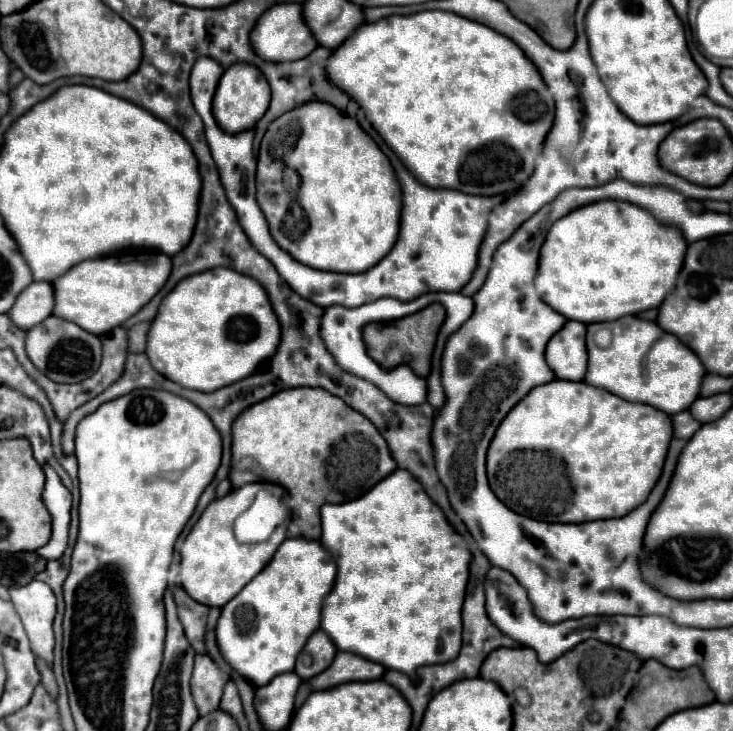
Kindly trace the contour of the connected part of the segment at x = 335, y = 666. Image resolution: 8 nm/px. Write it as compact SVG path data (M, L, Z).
M337 652L333 664L313 676L311 680L305 680L311 690L329 690L343 682L359 682L359 680L379 680L383 676L385 668L381 664L373 664L361 656L353 656L349 652Z

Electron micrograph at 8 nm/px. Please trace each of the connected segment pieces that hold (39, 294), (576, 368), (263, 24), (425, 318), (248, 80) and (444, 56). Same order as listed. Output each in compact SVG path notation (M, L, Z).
M33 282L21 296L17 296L17 304L7 312L7 316L17 324L17 328L27 330L47 316L53 310L53 286L49 282Z
M567 320L563 328L551 336L545 348L545 362L555 372L555 378L581 380L587 368L585 324Z
M275 4L273 8L269 8L269 12L265 12L265 16L261 16L261 20L257 20L257 24L253 26L249 40L253 44L253 52L257 52L261 60L269 62L293 62L305 58L317 48L317 42L303 22L301 4Z
M431 304L411 316L393 320L393 326L367 324L363 328L363 340L367 346L367 354L385 370L391 370L399 364L409 364L417 376L425 378L429 374L429 360L431 360L435 336L443 320L445 320L445 308L441 308L441 304Z
M233 64L223 72L219 80L217 92L213 96L213 116L217 124L223 128L223 132L229 132L229 134L245 132L249 128L255 128L255 124L261 120L261 116L269 108L269 100L271 100L271 92L263 74L255 66Z
M427 10L427 12L417 12L411 16L387 16L371 24L361 24L351 32L351 36L333 50L333 56L329 56L329 64L325 64L325 72L329 72L329 80L341 88L341 92L349 92L357 104L361 104L361 110L365 112L367 120L373 124L373 128L379 132L379 136L391 146L391 150L399 156L399 160L421 180L421 184L431 186L431 188L453 188L465 194L481 194L481 196L495 196L495 194L509 194L517 190L533 172L535 160L539 156L541 144L553 124L555 116L555 106L553 98L543 84L537 68L525 60L525 54L519 50L519 46L501 36L499 32L491 30L485 24L467 20L463 16L457 16L453 12L443 12L443 10Z

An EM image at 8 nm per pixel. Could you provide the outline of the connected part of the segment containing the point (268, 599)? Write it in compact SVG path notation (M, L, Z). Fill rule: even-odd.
M287 538L269 564L263 568L261 574L257 574L233 600L229 600L221 608L221 616L215 626L215 638L221 656L225 662L247 682L251 682L255 688L265 686L273 676L291 672L297 660L297 654L305 646L305 640L319 628L319 616L321 616L321 602L325 594L333 588L335 582L335 562L331 554L321 546L319 540L303 540L303 538Z

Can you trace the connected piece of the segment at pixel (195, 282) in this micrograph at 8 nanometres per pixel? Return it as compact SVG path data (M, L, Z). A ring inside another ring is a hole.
M213 268L183 278L161 300L157 316L153 318L153 324L147 332L145 354L149 356L153 368L161 372L161 376L173 380L175 384L181 384L183 388L211 392L241 378L247 378L263 360L273 356L277 344L279 322L263 286L257 280L235 270Z

